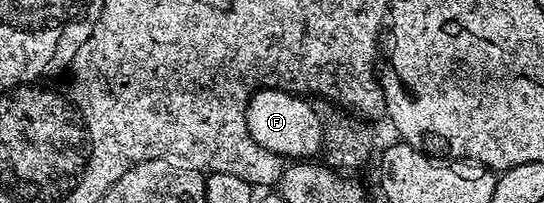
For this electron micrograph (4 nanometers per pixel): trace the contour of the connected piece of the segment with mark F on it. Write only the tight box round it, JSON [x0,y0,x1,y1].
[246,88,324,160]

